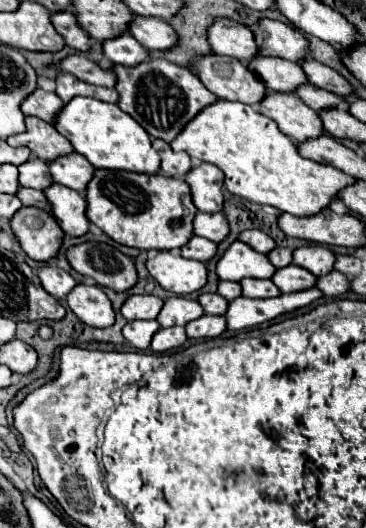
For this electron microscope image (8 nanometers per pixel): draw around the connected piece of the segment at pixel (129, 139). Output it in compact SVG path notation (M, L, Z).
M76 96L56 116L54 128L64 138L68 138L74 150L82 154L94 168L126 170L126 172L138 172L138 174L160 172L160 156L152 148L152 138L136 120L124 114L116 104L106 104L96 98Z

